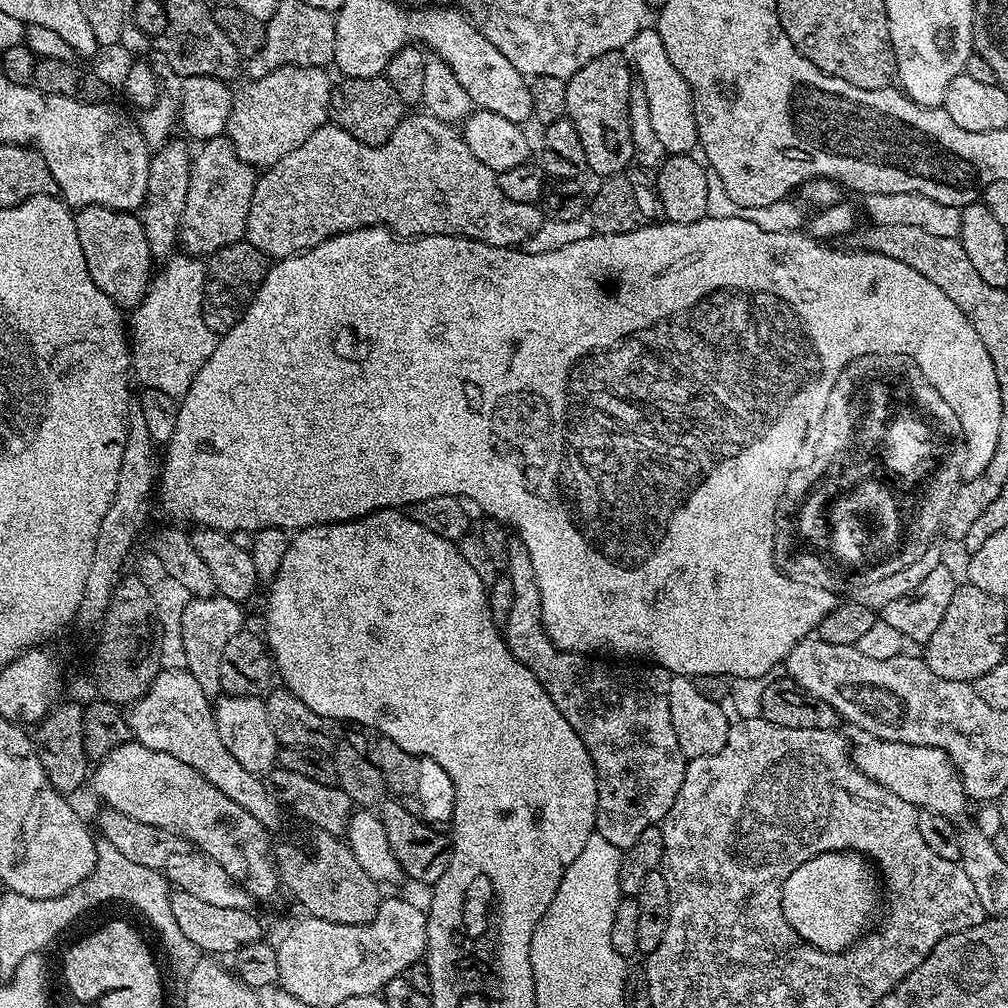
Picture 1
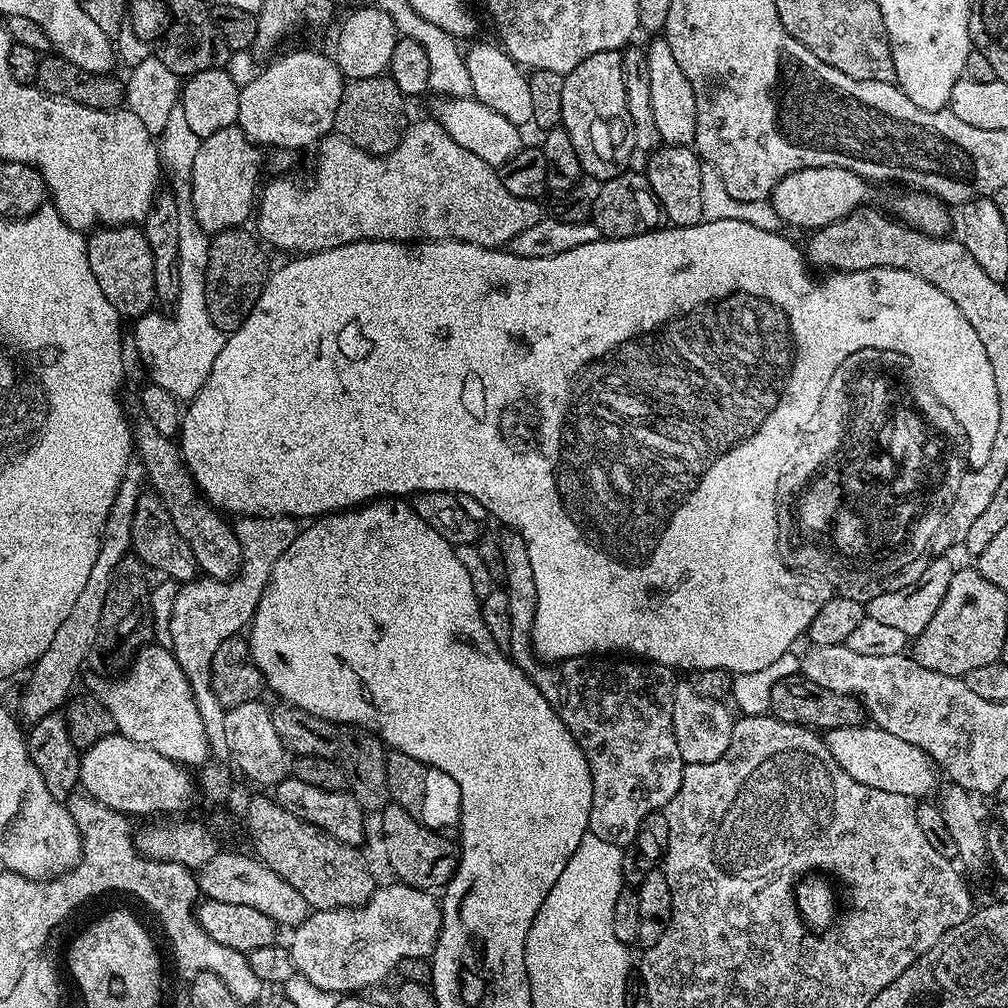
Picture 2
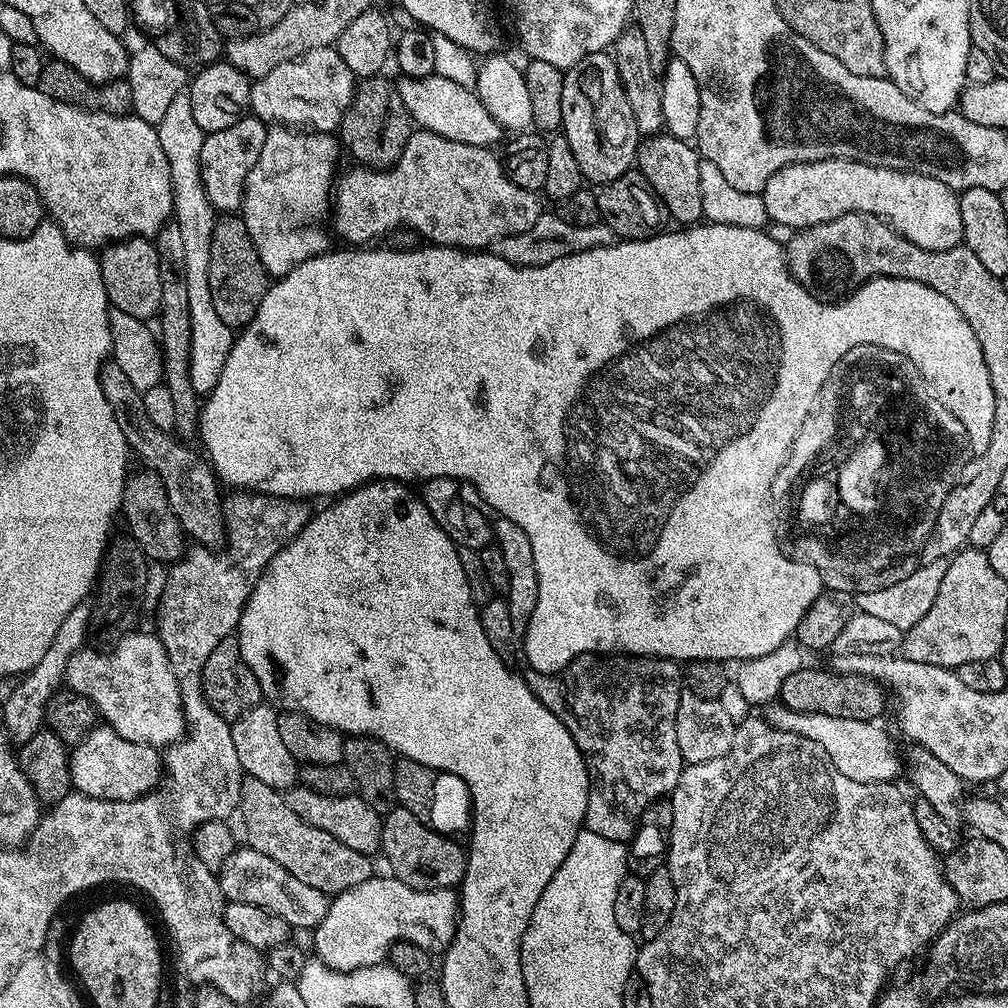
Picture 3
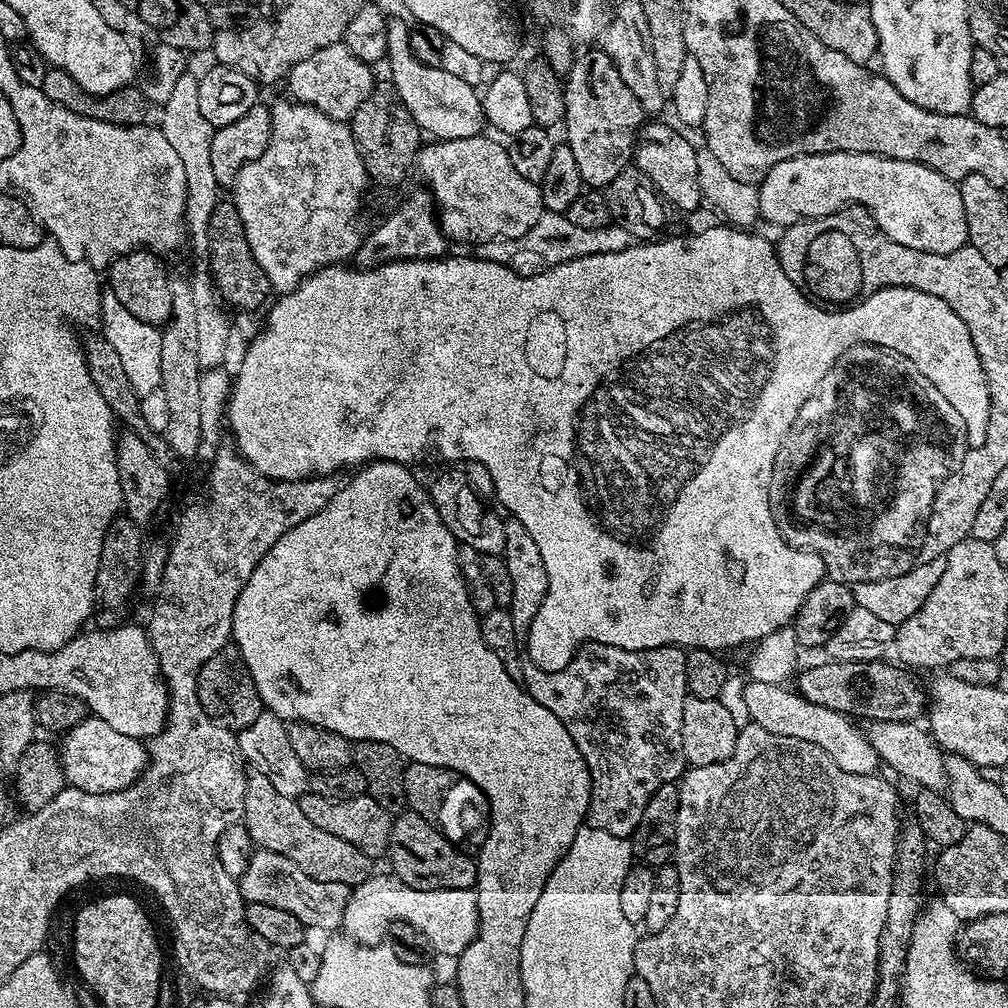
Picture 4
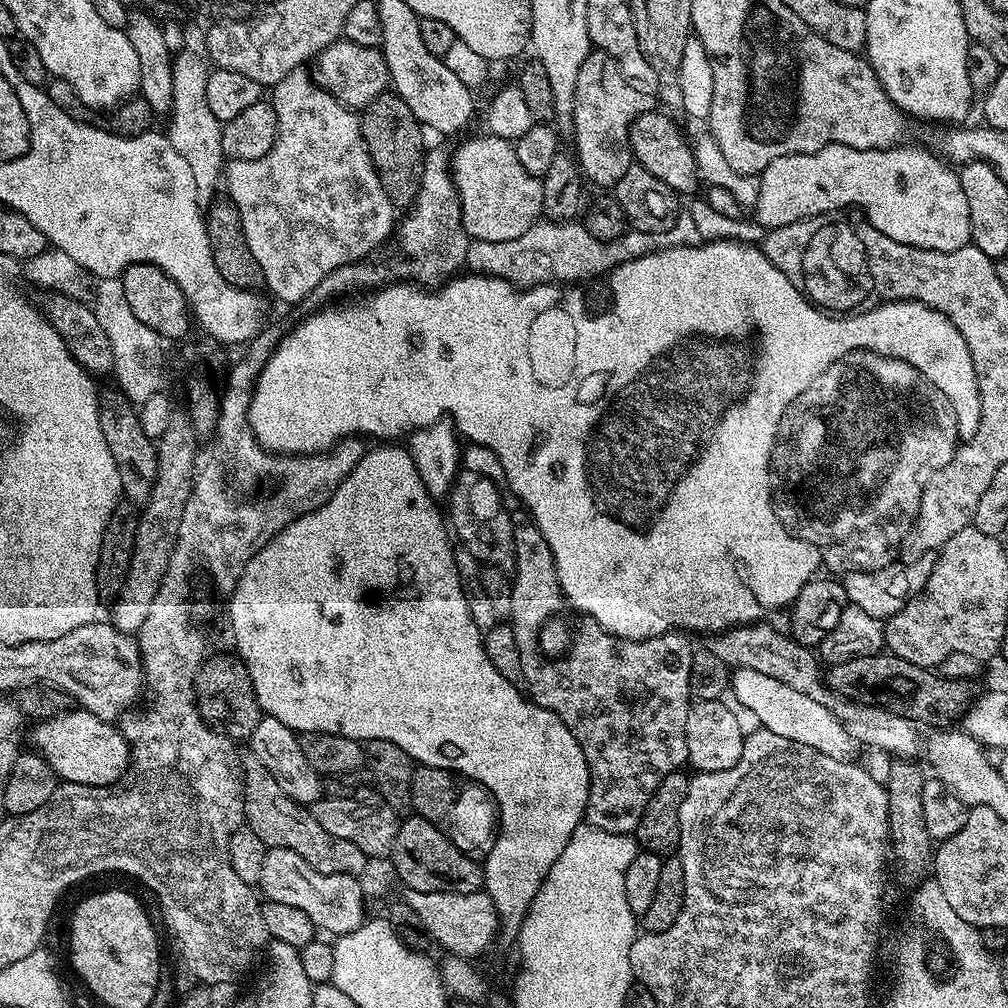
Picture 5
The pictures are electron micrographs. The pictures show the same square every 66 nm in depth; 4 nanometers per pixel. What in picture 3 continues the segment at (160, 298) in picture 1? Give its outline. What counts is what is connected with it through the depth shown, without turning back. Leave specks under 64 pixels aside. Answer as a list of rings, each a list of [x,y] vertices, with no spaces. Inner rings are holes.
[[[180,91],[174,102],[167,107],[159,124],[155,125],[158,134],[158,142],[162,142],[162,152],[166,154],[166,160],[170,162],[170,178],[172,179],[172,216],[178,230],[182,233],[182,243],[186,257],[186,290],[190,296],[190,322],[192,323],[192,341],[188,351],[188,365],[190,366],[190,382],[198,394],[207,394],[212,391],[222,374],[222,366],[226,366],[226,358],[232,349],[234,339],[233,329],[226,326],[218,318],[218,310],[214,310],[214,298],[210,298],[210,242],[214,234],[218,216],[214,211],[210,198],[206,198],[206,186],[202,182],[202,170],[200,169],[200,155],[202,154],[202,142],[206,133],[202,126],[198,126],[194,118],[194,110],[190,108],[190,98],[187,91]]]

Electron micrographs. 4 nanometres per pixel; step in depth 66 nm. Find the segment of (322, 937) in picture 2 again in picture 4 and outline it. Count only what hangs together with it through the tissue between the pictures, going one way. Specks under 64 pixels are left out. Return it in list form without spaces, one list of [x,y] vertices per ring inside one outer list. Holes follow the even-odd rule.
[[[373,874],[361,884],[351,889],[344,911],[343,931],[357,944],[373,945],[381,943],[392,924],[409,923],[412,929],[420,932],[425,941],[437,953],[451,958],[459,958],[462,950],[476,939],[478,930],[478,902],[473,889],[466,890],[414,890],[406,886],[396,876]]]

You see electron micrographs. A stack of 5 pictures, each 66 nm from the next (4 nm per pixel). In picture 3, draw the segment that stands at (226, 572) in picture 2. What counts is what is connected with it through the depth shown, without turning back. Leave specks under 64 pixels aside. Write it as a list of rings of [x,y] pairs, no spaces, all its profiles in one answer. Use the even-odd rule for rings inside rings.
[[[113,362],[105,363],[100,369],[100,385],[102,394],[106,394],[106,402],[110,402],[110,410],[114,410],[114,418],[118,418],[118,426],[122,426],[122,434],[126,438],[131,455],[141,461],[141,465],[153,468],[162,478],[162,486],[166,486],[166,498],[170,502],[170,510],[178,518],[185,537],[199,547],[219,549],[225,543],[224,506],[222,503],[222,485],[216,479],[211,464],[203,455],[191,452],[183,439],[172,432],[163,432],[154,426],[154,421],[146,415],[144,394],[134,388],[119,366]]]

